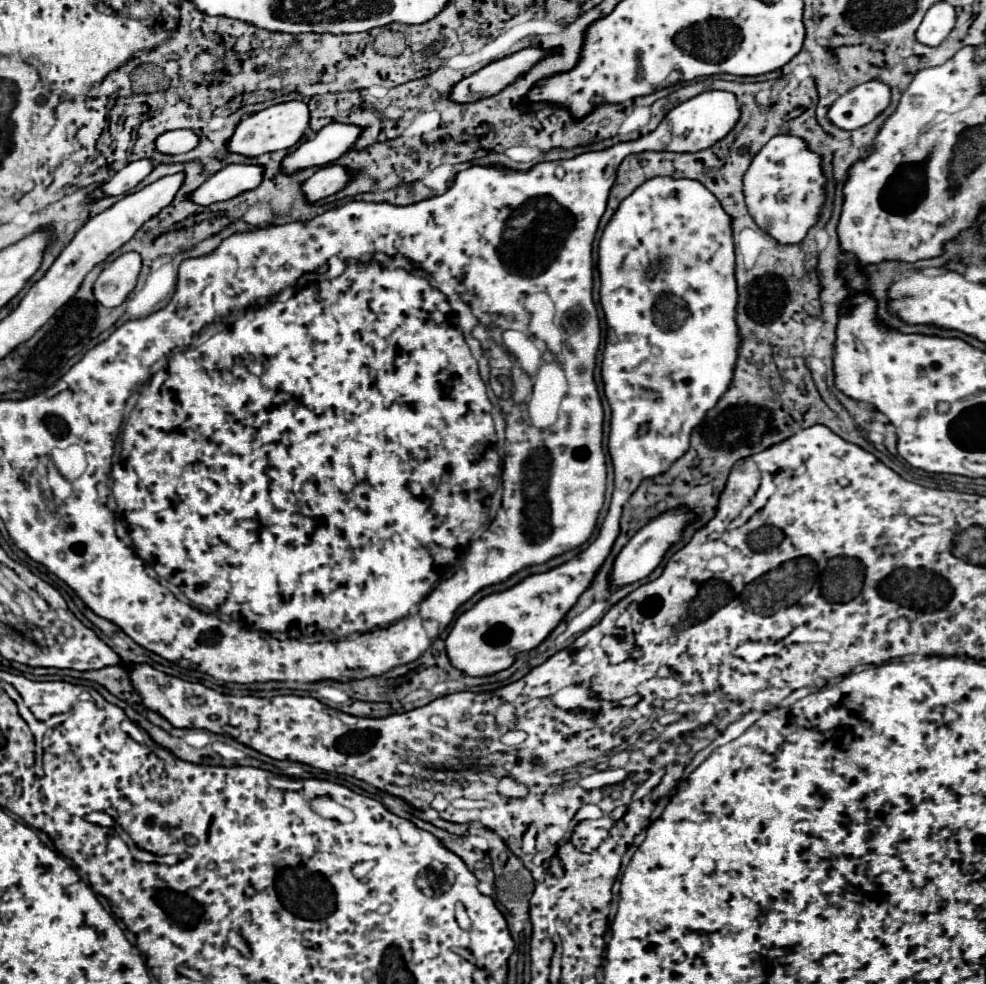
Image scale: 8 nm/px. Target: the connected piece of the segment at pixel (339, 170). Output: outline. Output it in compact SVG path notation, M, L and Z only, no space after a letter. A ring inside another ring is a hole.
M325 165L321 167L313 177L309 177L301 191L305 193L307 201L315 203L323 197L329 197L329 195L335 195L337 191L341 191L347 183L351 181L349 177L349 169L345 169L343 165Z

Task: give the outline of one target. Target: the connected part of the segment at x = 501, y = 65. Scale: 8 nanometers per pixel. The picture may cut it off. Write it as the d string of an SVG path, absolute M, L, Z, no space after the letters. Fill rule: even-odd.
M529 47L529 49L521 49L513 55L507 55L499 61L489 63L487 67L479 69L477 73L465 77L463 81L459 81L453 89L451 89L451 99L457 103L471 103L471 101L479 101L483 97L493 97L497 93L501 93L501 89L505 89L505 85L511 85L513 81L517 81L517 77L521 77L521 73L527 73L533 65L537 65L537 61L559 53L561 49L541 49L541 47Z

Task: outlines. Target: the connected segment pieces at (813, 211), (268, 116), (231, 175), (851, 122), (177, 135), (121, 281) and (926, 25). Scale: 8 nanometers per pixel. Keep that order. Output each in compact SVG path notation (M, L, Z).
M775 135L751 161L743 177L743 193L749 215L759 229L779 243L789 245L801 243L807 231L819 221L819 213L827 199L825 183L821 155L813 153L805 139L795 135Z
M289 101L289 103L279 103L273 105L265 111L259 111L255 115L245 117L231 141L227 143L227 149L233 153L241 153L245 157L259 157L263 153L269 151L279 151L279 149L289 149L295 143L299 143L299 139L303 137L303 133L309 129L309 107L303 101Z
M227 165L225 169L211 175L195 193L191 193L191 201L199 205L211 205L233 199L259 187L263 181L263 171L265 169L261 169L261 165Z
M867 81L839 97L831 109L829 119L841 129L859 129L871 123L891 103L891 89L883 81Z
M177 129L177 131L163 133L155 143L161 153L177 155L177 153L187 153L195 149L199 145L199 137L191 129Z
M123 253L115 261L111 261L95 281L95 299L105 307L121 305L127 295L133 291L137 283L137 275L141 271L141 255L139 253Z
M939 1L927 11L921 27L917 29L917 41L937 47L943 43L943 39L949 35L953 27L955 27L955 9L947 1Z

